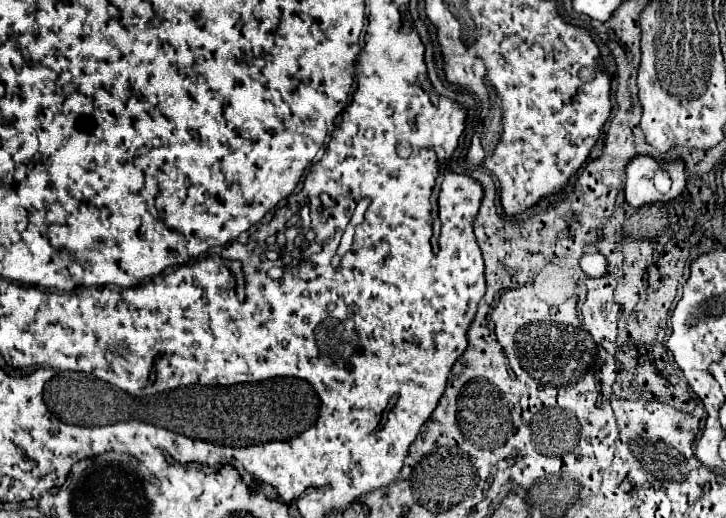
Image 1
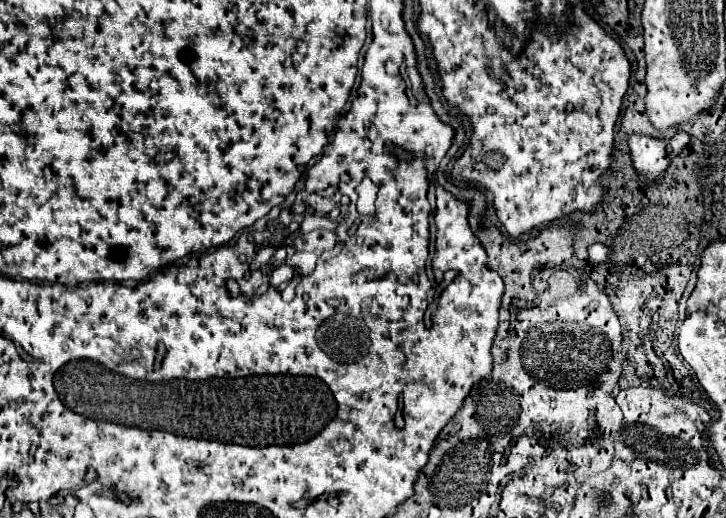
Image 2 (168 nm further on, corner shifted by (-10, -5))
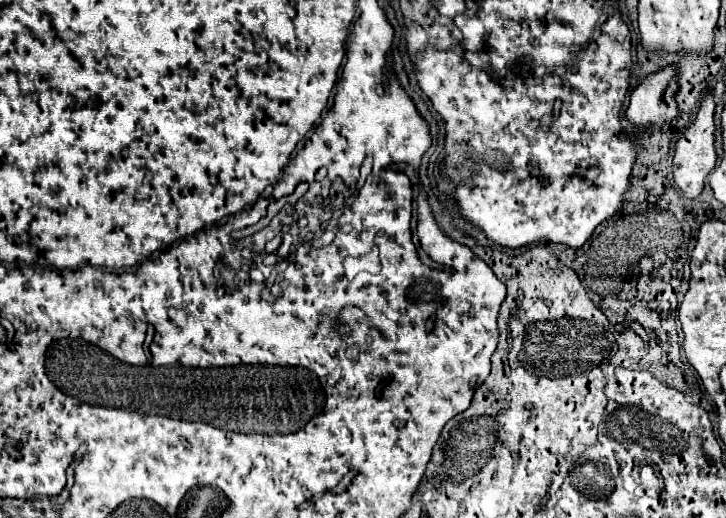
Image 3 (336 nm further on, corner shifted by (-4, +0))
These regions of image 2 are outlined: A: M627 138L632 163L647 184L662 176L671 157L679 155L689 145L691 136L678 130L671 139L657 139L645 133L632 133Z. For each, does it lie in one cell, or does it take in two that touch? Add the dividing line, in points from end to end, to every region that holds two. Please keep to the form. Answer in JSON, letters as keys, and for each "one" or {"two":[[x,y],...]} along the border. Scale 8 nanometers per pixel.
{"A":"one"}

